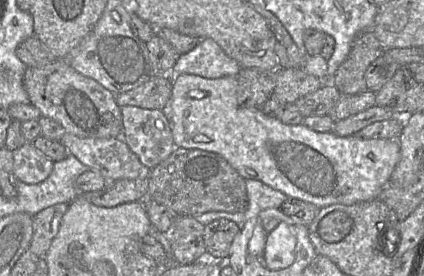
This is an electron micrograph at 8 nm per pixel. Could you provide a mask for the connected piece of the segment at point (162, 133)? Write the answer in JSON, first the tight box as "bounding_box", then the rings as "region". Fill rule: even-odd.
{"bounding_box":[120,105,176,169],"region":[[[129,105],[120,111],[122,139],[139,161],[153,169],[166,160],[176,148],[167,112]]]}

